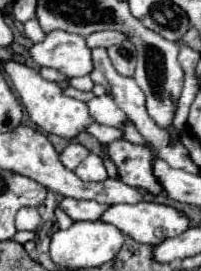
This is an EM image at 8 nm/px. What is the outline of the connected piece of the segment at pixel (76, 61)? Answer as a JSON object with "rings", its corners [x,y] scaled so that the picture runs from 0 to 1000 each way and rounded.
{"rings":[[[259,111],[189,162],[159,162],[149,207],[189,244],[249,244],[299,258],[318,280],[418,280],[448,273],[458,214],[428,177],[428,148],[388,125]]]}

